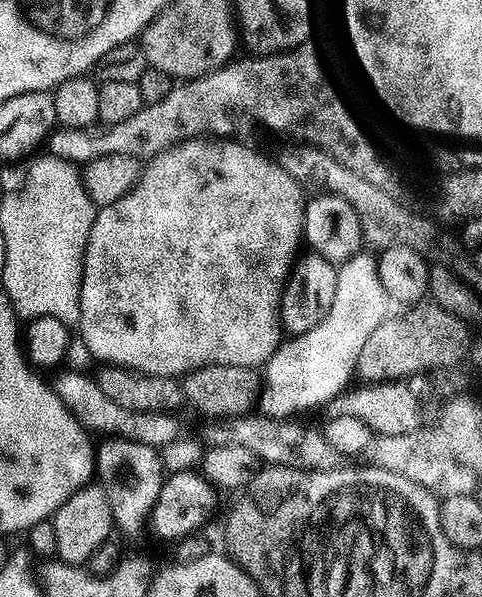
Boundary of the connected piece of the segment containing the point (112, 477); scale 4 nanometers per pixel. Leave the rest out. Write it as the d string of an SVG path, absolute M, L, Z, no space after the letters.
M107 438L103 445L95 448L95 476L98 487L103 489L111 511L111 522L116 529L119 528L127 536L135 536L148 523L152 508L157 502L157 494L161 494L161 486L165 479L165 471L156 449L145 446L141 442L129 442L128 440L116 440Z

